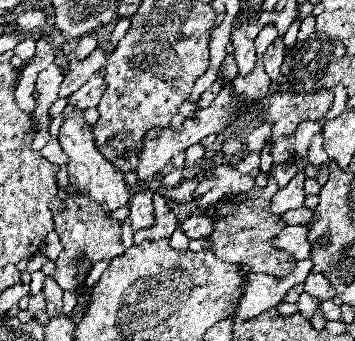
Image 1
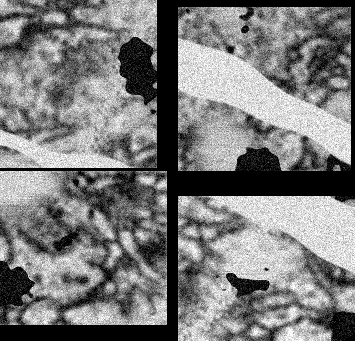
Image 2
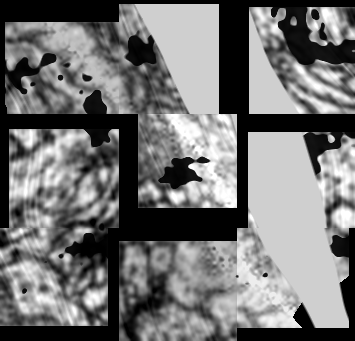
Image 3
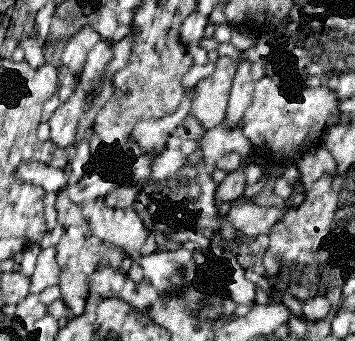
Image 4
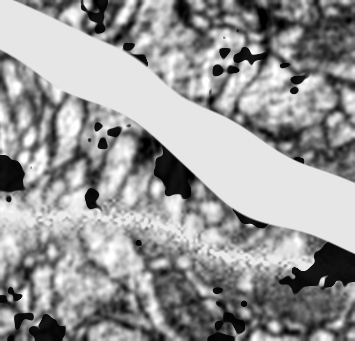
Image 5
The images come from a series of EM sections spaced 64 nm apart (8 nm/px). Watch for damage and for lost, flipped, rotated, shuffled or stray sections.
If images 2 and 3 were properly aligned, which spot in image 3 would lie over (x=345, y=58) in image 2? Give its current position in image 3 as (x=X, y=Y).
(x=308, y=75)

